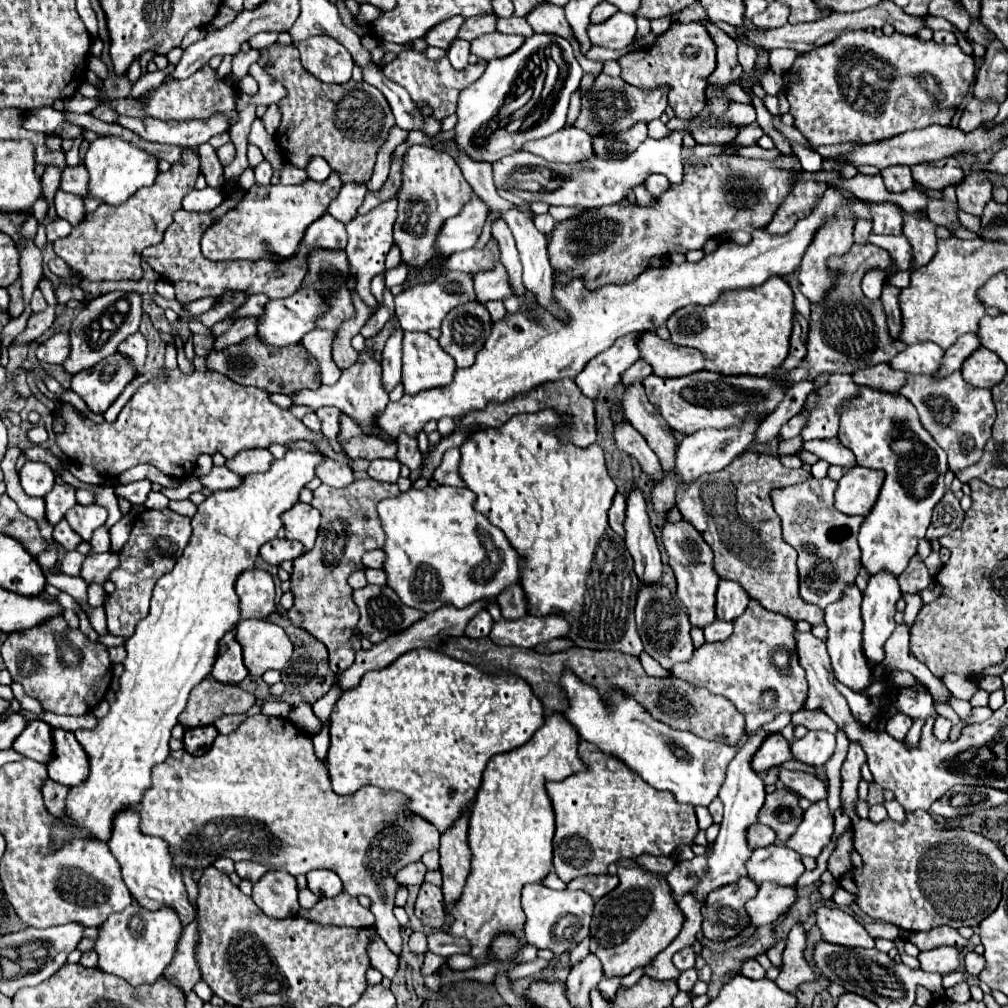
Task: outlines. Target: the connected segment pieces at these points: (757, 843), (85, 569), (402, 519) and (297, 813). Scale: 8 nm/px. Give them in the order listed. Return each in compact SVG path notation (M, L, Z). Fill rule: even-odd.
M752 824L748 828L748 844L752 848L760 848L760 846L770 846L776 842L776 832L772 832L772 828L764 826L764 824Z
M104 552L104 554L92 554L86 556L86 560L82 562L82 570L80 570L80 578L86 584L94 584L98 582L102 587L106 583L106 578L110 576L110 572L118 568L118 554L114 552Z
M426 486L422 490L410 488L396 498L384 498L378 502L378 514L386 542L382 546L386 560L384 572L388 574L386 586L392 588L404 604L422 612L434 612L444 604L466 608L472 602L498 596L504 588L512 586L520 578L520 556L508 544L504 532L496 528L482 512L474 508L476 494L468 488L452 486Z
M264 714L250 716L236 732L228 736L216 736L212 748L202 756L192 756L188 752L184 752L180 760L168 756L168 760L152 768L152 784L148 792L144 792L136 810L140 814L140 832L162 838L172 852L176 868L188 866L192 870L204 870L218 858L228 856L234 862L252 860L264 864L268 870L286 870L292 876L308 874L310 870L318 868L336 872L350 896L364 894L372 900L370 910L376 916L374 928L396 956L402 954L400 924L392 912L392 894L396 894L396 890L390 890L386 884L382 884L384 870L394 874L410 862L418 862L424 852L440 846L440 832L430 822L418 816L412 820L404 818L404 796L400 796L400 792L380 792L376 786L364 786L350 796L334 794L326 764L314 756L312 738L286 718ZM388 828L402 832L402 838L398 838L400 858L386 866L376 866L376 862L368 860L372 840Z

